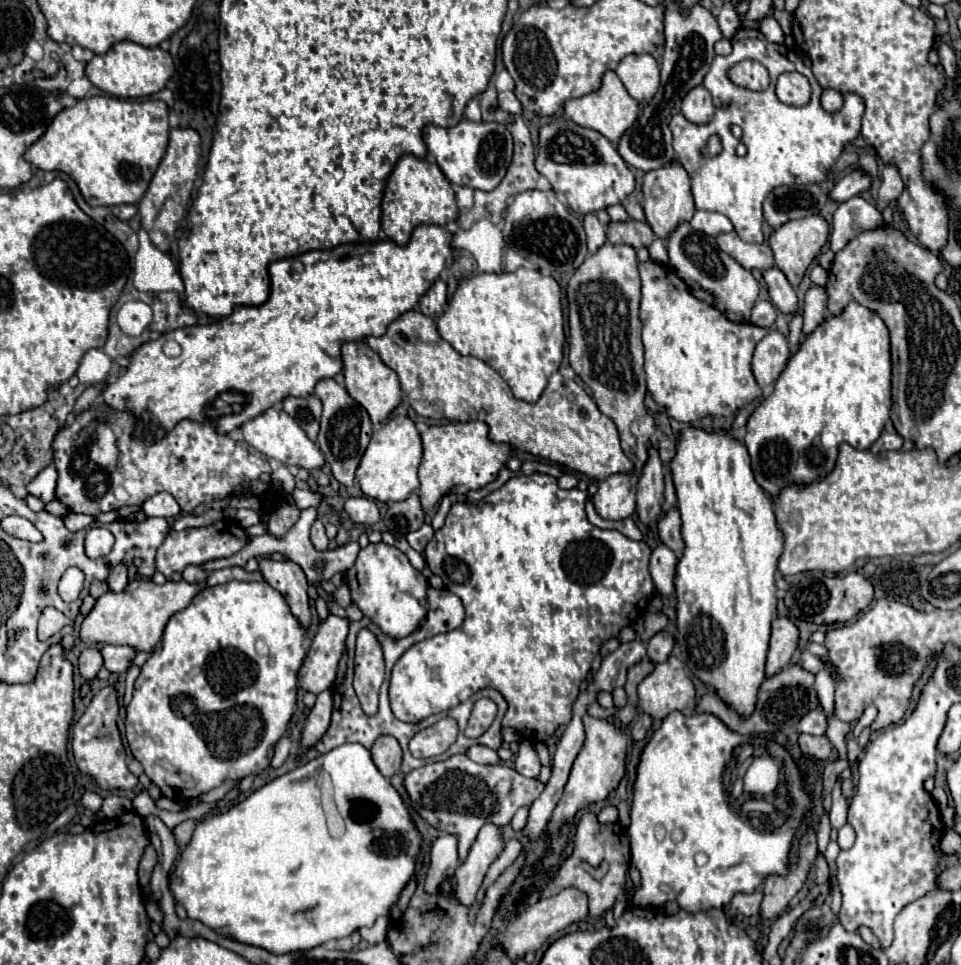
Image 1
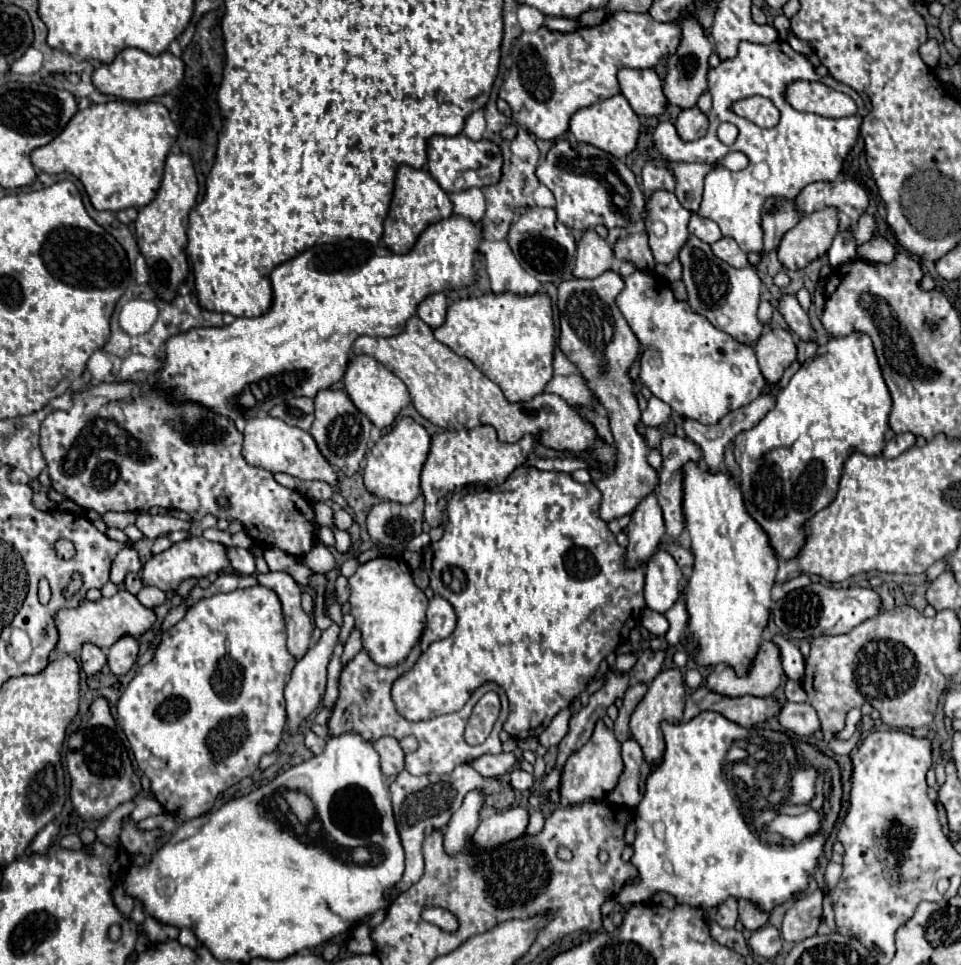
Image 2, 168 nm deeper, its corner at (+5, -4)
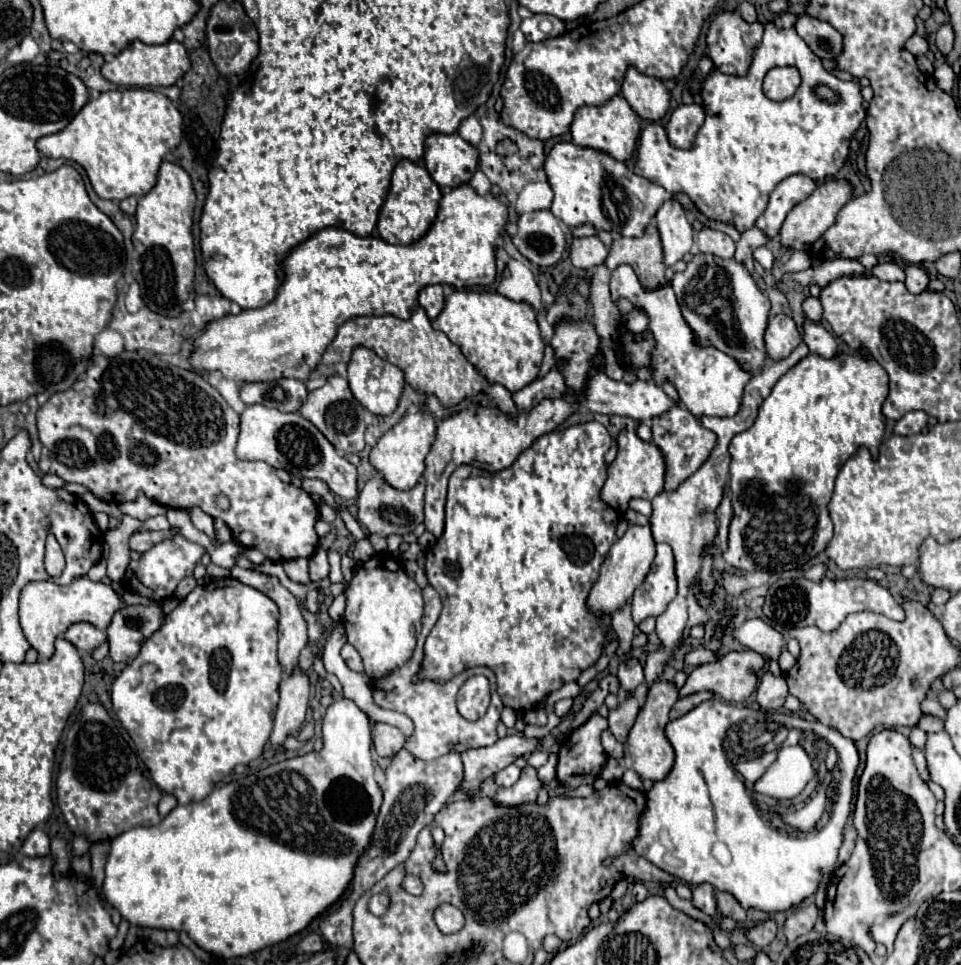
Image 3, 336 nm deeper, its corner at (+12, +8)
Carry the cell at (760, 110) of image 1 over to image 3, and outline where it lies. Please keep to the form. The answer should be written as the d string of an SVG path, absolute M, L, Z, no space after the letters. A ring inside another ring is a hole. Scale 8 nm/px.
M773 23L765 25L763 39L753 51L753 59L747 75L737 77L737 75L727 75L713 69L705 77L701 97L703 97L703 109L705 109L705 123L697 131L693 139L693 147L691 149L673 147L661 123L657 121L647 123L647 127L641 131L641 137L639 137L637 163L633 171L653 183L659 183L669 193L675 193L675 191L687 193L703 215L707 215L709 219L731 223L741 233L755 225L757 217L765 211L765 205L769 203L771 191L785 177L793 173L805 173L819 183L825 177L833 177L843 167L849 153L849 141L857 131L857 127L861 125L861 121L865 119L859 83L841 81L839 77L829 73L821 65L821 59L809 49L809 45L805 45L805 41L793 29L779 29ZM773 67L795 67L801 73L801 85L793 97L783 101L771 101L769 97L765 97L761 89L763 77ZM817 83L833 83L833 89L843 95L843 101L829 105L817 99L813 91Z

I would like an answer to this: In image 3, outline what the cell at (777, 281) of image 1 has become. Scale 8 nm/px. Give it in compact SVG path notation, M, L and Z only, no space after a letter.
M805 319L801 327L801 337L811 353L817 353L821 357L833 357L837 353L837 341L833 339L833 335L811 319Z

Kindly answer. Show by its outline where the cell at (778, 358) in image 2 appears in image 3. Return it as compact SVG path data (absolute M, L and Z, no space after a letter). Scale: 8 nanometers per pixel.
M789 315L769 317L769 325L765 331L765 351L769 359L773 361L785 359L799 343L801 335L797 331L795 321Z

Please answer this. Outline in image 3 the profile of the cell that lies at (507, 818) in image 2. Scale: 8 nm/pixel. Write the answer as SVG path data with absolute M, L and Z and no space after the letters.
M527 767L523 769L523 775L521 779L507 787L507 789L499 789L493 797L493 803L495 805L525 805L525 803L535 803L537 799L537 791L541 789L543 785L539 783L537 775L535 775L535 769L533 767Z

